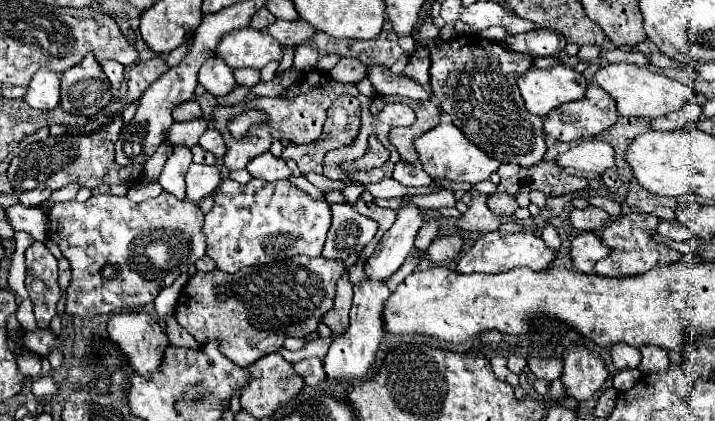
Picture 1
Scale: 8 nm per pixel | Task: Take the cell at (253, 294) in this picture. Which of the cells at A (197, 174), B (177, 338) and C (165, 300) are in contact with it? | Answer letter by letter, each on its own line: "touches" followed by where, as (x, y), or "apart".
A: apart
B: touches (185, 328)
C: touches (180, 293)

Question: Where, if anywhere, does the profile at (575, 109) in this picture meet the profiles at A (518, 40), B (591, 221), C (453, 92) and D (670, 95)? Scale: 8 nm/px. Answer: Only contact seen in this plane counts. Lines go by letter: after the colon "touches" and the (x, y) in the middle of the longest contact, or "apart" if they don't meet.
A: apart
B: apart
C: touches (542, 127)
D: touches (609, 95)

